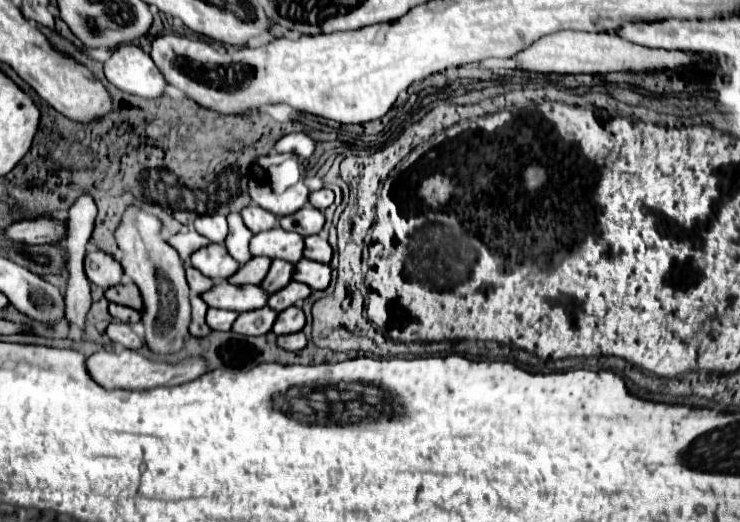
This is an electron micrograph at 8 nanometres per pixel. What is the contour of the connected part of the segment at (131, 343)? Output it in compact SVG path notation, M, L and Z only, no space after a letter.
M112 321L112 323L106 327L106 335L110 337L112 343L120 343L120 345L124 345L126 349L140 349L140 347L142 347L142 339L140 339L126 323Z

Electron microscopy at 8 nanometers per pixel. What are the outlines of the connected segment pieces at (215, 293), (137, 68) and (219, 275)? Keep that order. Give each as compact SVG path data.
M220 283L206 291L202 299L208 303L208 307L216 309L230 309L230 311L254 311L268 305L268 293L260 285L242 285L234 287L230 283Z
M136 45L118 47L112 57L104 63L106 79L130 95L144 99L160 99L166 93L166 77Z
M208 245L192 255L192 265L210 279L228 279L238 271L238 263L228 255L224 245Z

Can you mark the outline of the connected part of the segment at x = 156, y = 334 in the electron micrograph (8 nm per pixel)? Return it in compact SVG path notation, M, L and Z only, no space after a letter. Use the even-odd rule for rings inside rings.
M128 205L122 211L122 219L114 231L114 237L116 237L120 251L124 253L120 261L124 273L142 291L142 299L144 299L142 323L144 323L144 337L146 337L148 347L154 353L172 353L182 347L182 339L184 335L188 335L190 289L184 277L182 259L178 251L174 251L174 247L170 247L170 243L162 237L162 229L164 225L156 215L136 205Z

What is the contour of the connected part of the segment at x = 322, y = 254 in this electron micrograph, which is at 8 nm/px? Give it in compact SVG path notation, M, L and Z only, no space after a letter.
M310 235L304 239L306 247L304 247L304 257L312 259L312 261L320 261L320 263L330 263L332 259L332 247L326 239L322 239L320 235Z

